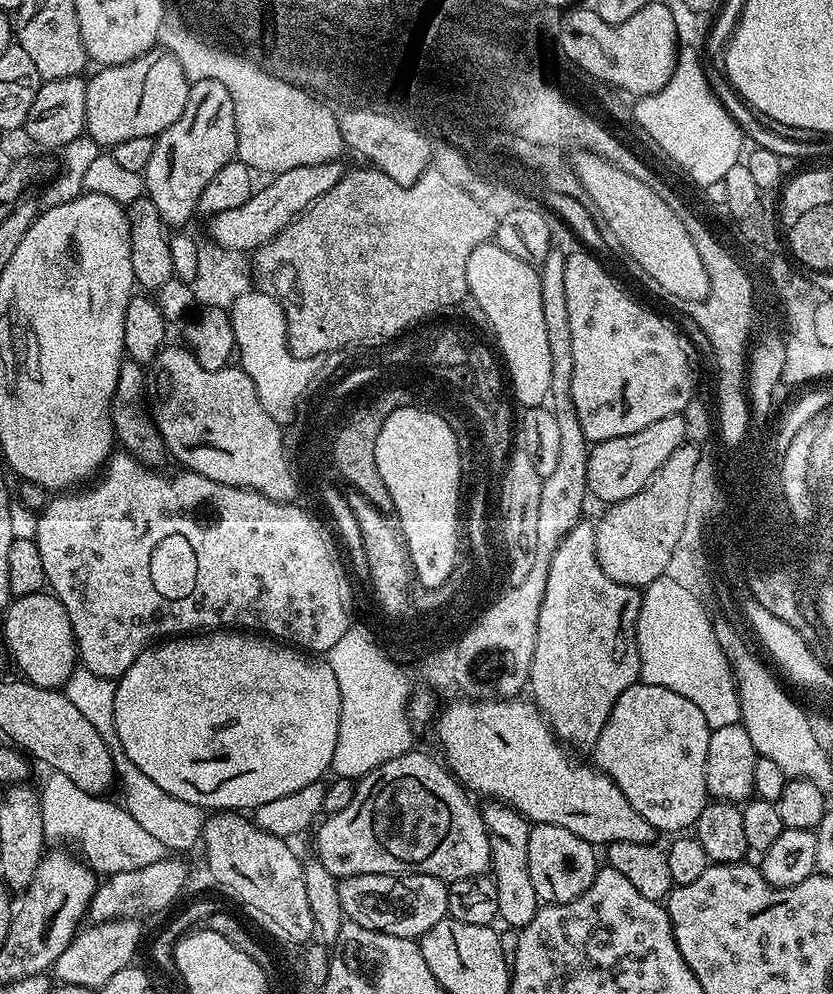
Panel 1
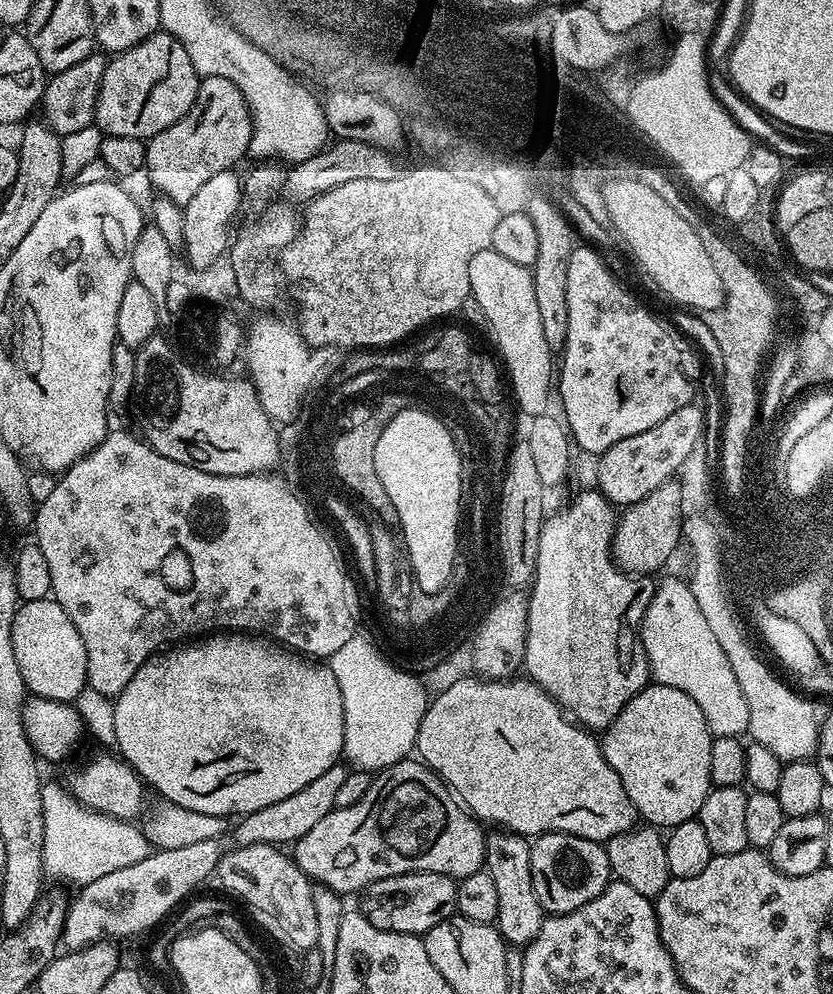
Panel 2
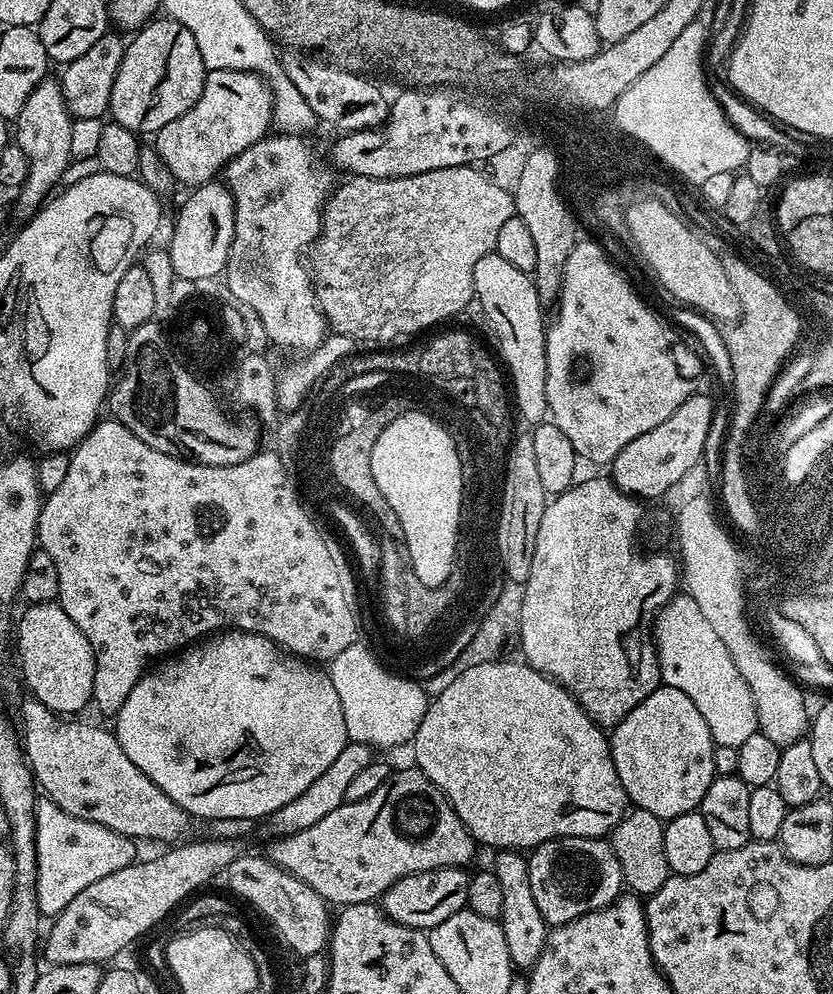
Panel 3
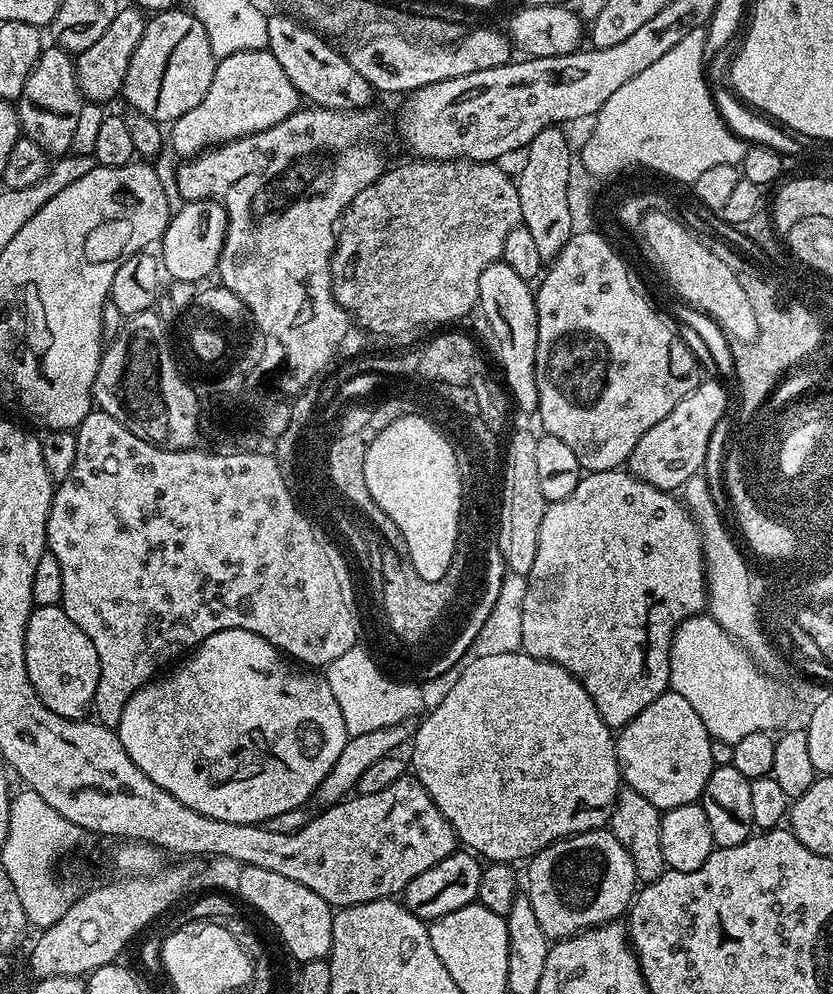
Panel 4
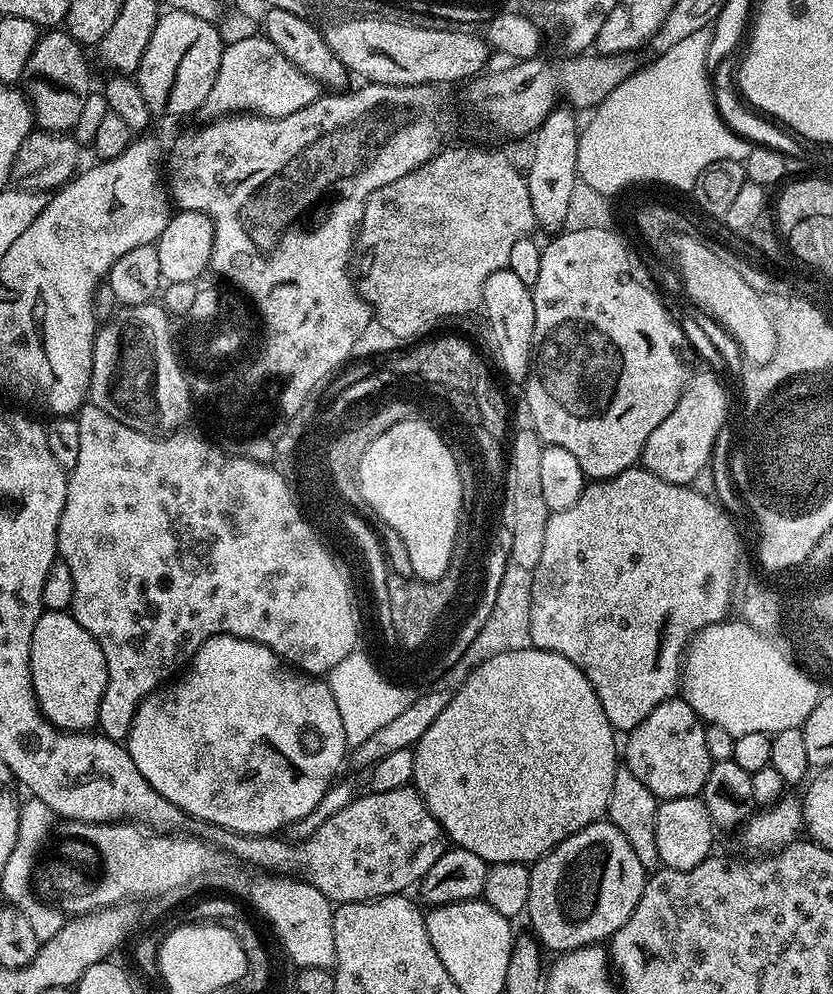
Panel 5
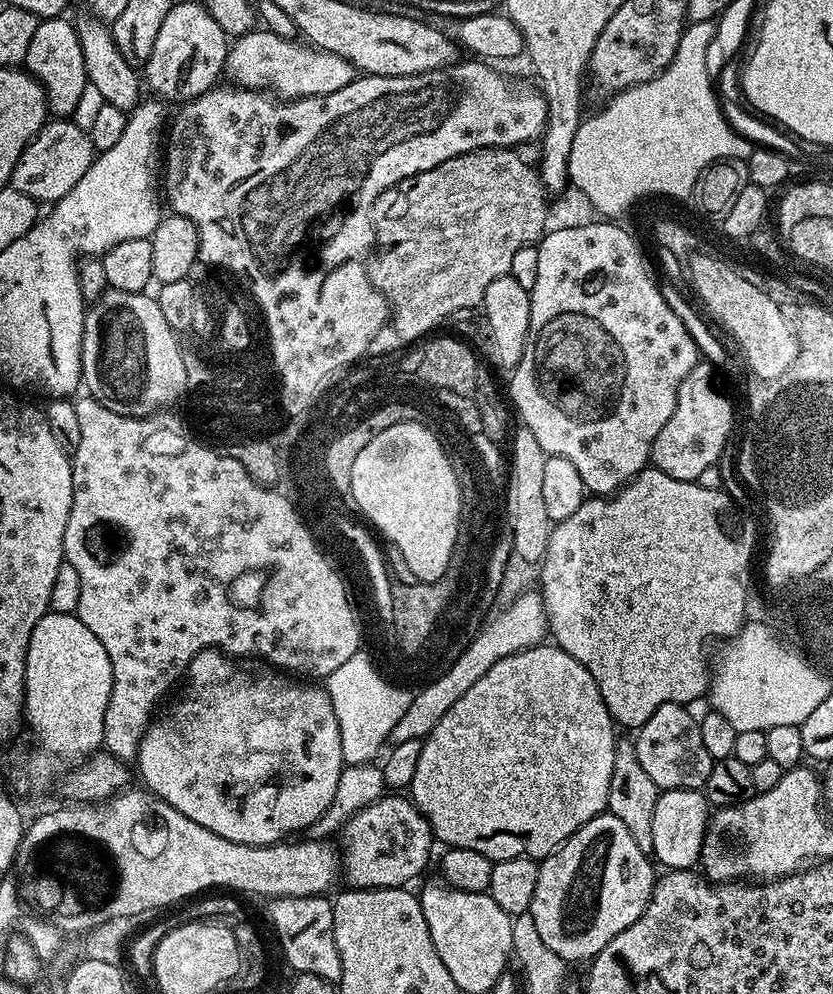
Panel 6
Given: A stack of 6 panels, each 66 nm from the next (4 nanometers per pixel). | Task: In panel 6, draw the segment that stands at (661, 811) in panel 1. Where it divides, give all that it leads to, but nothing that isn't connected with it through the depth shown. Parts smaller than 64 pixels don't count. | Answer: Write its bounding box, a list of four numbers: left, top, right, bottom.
[634,704,714,790]

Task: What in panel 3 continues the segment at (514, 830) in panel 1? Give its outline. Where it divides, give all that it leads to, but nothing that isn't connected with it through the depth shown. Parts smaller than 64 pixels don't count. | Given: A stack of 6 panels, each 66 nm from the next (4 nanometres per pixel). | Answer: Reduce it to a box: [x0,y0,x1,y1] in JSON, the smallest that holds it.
[494,850,550,970]

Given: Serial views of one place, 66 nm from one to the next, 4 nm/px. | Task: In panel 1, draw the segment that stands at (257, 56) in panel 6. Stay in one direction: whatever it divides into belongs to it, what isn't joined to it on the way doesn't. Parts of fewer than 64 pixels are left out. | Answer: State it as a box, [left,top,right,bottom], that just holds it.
[142,80,236,230]

